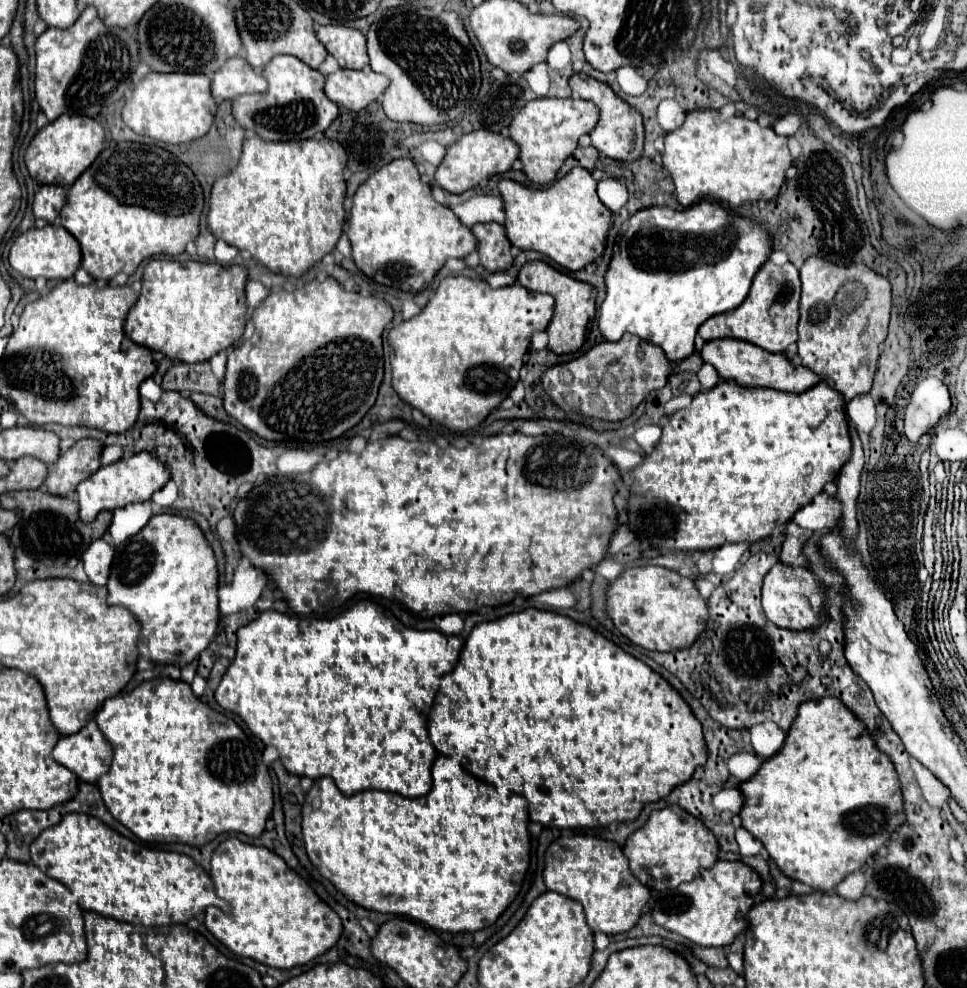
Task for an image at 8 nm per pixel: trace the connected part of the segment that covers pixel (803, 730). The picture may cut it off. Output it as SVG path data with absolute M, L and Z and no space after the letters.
M838 698L802 702L784 746L764 760L750 780L740 784L740 792L744 796L744 806L738 814L742 826L766 846L768 856L788 878L820 892L832 892L844 876L856 872L866 858L876 854L904 822L894 766L874 748L862 722L854 720L854 714L846 710Z

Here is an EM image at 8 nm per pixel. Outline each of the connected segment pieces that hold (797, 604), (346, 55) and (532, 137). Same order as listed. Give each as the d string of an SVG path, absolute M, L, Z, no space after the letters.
M778 562L764 578L764 586L762 586L764 614L780 628L806 630L818 626L822 622L822 602L824 602L824 594L820 590L820 584L814 578L814 574L806 568L786 566Z
M330 24L330 26L320 26L316 30L316 36L326 46L328 54L332 54L342 68L362 70L368 64L366 36L360 30L340 24Z
M536 98L520 108L510 122L510 138L518 144L522 172L534 184L548 184L554 180L562 162L578 146L578 138L588 134L598 122L598 108L582 98Z

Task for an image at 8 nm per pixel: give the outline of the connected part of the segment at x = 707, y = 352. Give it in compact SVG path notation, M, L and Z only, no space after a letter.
M720 338L720 340L706 342L700 356L704 362L712 364L718 370L720 378L736 380L742 386L766 386L766 388L776 388L776 390L786 390L786 392L806 392L808 388L820 382L820 376L812 372L810 368L794 366L784 354L770 354L744 340Z

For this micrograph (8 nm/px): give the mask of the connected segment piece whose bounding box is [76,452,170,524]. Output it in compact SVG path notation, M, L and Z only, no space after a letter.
M140 452L140 454L130 456L128 460L122 458L110 466L102 466L96 474L92 474L88 480L78 484L78 488L76 488L78 506L80 506L80 522L84 522L84 524L92 522L102 510L114 510L114 508L126 506L130 502L150 500L150 496L156 490L160 490L168 480L170 480L168 470L150 452Z

